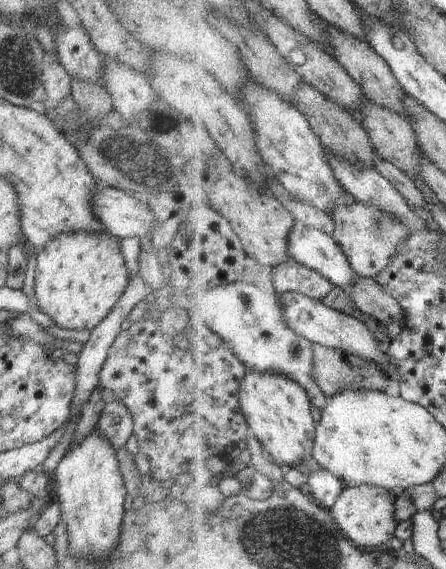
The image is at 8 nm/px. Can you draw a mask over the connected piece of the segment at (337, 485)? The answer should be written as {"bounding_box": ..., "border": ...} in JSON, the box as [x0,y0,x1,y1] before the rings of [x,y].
{"bounding_box":[308,469,346,509],"border":[[[328,469],[321,470],[310,477],[308,485],[311,496],[317,504],[325,509],[333,509],[341,494],[346,490],[346,485]]]}

